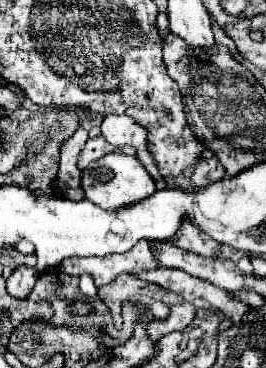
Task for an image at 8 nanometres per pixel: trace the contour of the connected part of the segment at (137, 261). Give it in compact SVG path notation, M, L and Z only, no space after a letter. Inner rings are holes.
M139 241L131 251L123 255L107 255L107 257L69 257L63 261L63 271L69 275L81 275L89 271L95 279L97 287L109 285L117 279L117 275L137 275L141 271L151 271L159 263L151 251L149 241Z

